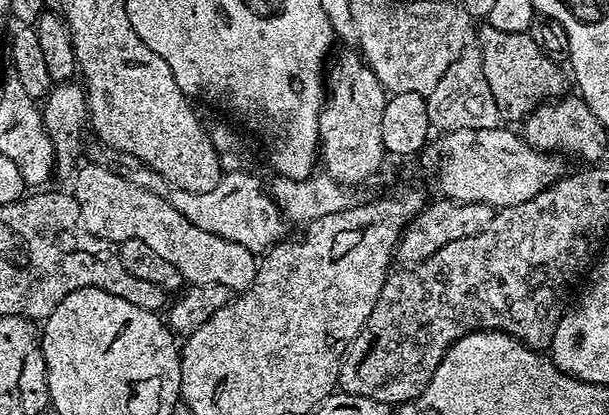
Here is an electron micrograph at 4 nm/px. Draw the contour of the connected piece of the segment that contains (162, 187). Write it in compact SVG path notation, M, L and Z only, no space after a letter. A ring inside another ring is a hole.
M134 161L129 165L131 167L125 168L124 171L128 182L140 189L148 189L148 193L156 193L162 199L169 199L172 209L176 209L176 213L188 217L188 221L192 221L192 225L196 225L196 229L204 229L208 233L216 233L228 241L236 241L240 245L244 245L244 249L255 253L265 253L287 238L288 220L286 216L274 202L273 194L268 193L267 188L265 191L261 181L256 176L249 175L249 170L243 169L223 174L216 189L208 189L208 193L188 193L179 187L171 187L168 181L164 181L164 177L160 177L160 173L156 173L150 167L145 167L143 163Z

